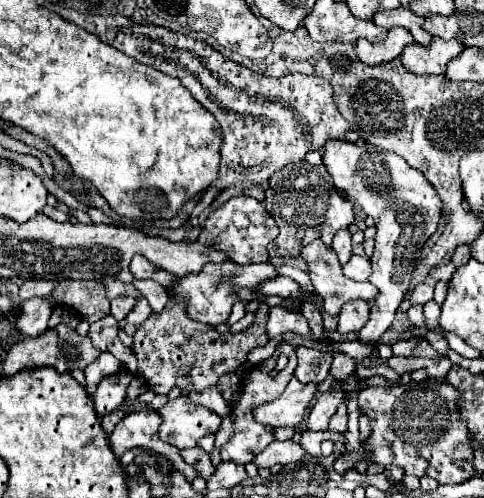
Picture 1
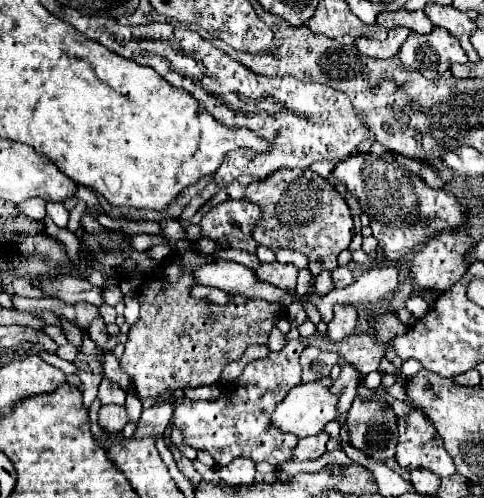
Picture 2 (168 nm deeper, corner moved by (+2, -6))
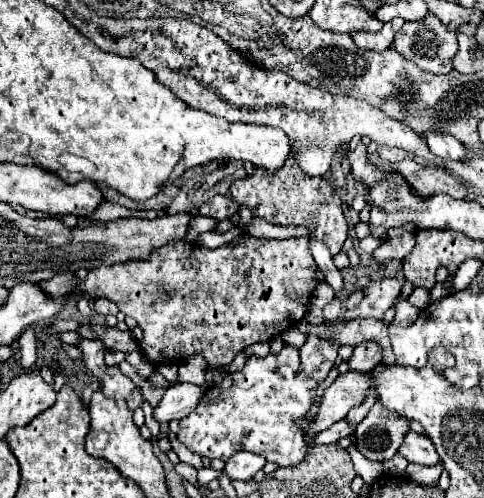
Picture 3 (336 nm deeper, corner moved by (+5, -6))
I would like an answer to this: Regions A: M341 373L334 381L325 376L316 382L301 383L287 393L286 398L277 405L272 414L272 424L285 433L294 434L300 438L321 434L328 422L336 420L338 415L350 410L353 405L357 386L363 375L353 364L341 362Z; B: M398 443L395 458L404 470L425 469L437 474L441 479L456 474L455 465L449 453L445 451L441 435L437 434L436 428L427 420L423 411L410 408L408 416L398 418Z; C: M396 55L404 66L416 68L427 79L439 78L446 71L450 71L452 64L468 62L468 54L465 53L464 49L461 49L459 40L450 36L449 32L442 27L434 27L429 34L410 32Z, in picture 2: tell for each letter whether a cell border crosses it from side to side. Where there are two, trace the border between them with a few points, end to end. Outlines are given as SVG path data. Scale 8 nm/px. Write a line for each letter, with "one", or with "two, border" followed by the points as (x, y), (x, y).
A: two, border (334, 381), (331, 390), (338, 399), (336, 408), (338, 414)
B: one
C: one

